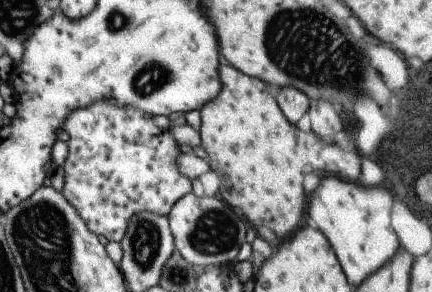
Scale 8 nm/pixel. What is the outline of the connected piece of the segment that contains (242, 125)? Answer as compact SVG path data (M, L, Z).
M220 66L220 96L208 100L198 110L200 126L198 134L200 147L207 154L204 161L220 180L217 196L236 211L249 226L268 226L278 238L288 238L304 223L304 186L302 176L310 172L320 172L326 176L336 176L340 180L356 184L360 178L360 157L356 151L341 149L333 140L324 142L312 132L304 134L284 120L284 114L268 92L268 86L256 77L242 74L232 66Z

